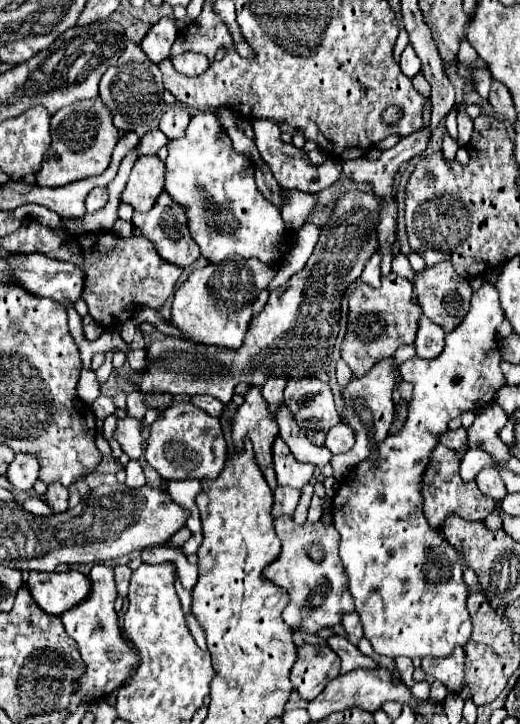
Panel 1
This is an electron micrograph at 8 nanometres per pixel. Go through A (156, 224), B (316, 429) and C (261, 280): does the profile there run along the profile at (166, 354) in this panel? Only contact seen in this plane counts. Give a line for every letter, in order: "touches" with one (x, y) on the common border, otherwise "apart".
A: apart
B: touches (300, 377)
C: touches (216, 345)

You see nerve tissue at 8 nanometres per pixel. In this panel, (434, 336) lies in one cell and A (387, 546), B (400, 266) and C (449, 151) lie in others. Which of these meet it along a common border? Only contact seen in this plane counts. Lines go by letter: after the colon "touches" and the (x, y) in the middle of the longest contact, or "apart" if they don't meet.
A: touches (437, 354)
B: apart
C: apart

